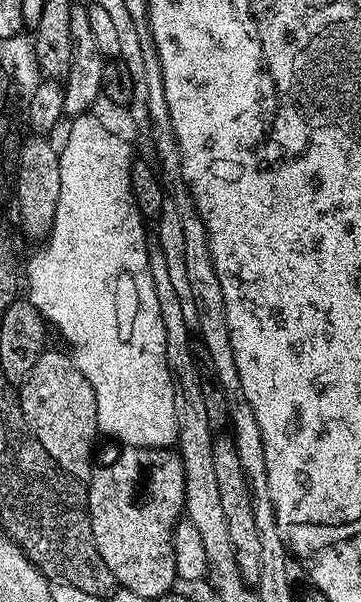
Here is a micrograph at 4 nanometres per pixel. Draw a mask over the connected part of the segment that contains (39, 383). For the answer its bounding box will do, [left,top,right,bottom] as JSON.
[18,350,99,481]

